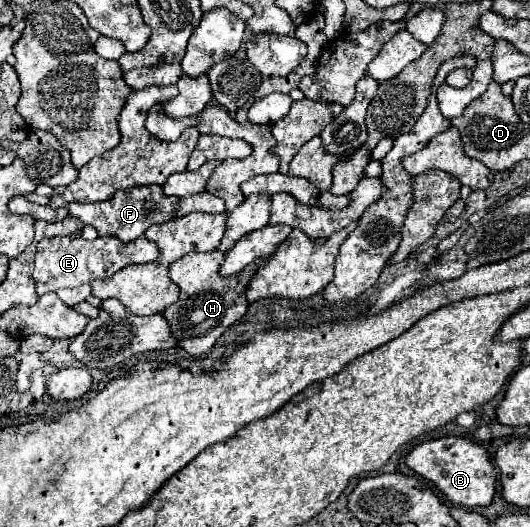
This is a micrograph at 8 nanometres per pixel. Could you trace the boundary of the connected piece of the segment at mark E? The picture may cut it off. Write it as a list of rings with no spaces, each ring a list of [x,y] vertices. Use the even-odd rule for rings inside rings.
[[[98,236],[92,242],[84,238],[44,238],[38,242],[32,276],[36,280],[36,292],[38,296],[42,296],[60,288],[76,288],[80,284],[88,284],[94,278],[110,278],[130,264],[154,262],[158,260],[158,256],[158,244],[148,240],[146,236],[140,236],[132,242],[122,242],[114,236]]]

